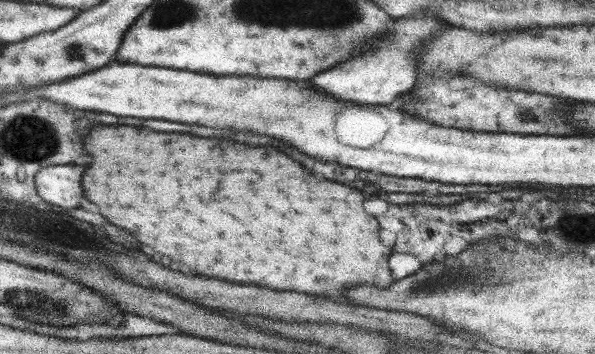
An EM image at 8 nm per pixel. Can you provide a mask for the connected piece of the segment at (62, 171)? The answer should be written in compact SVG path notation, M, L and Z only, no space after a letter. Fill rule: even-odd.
M49 165L38 168L33 175L33 182L37 196L42 201L61 206L61 208L75 208L79 206L81 186L79 178L83 166Z

